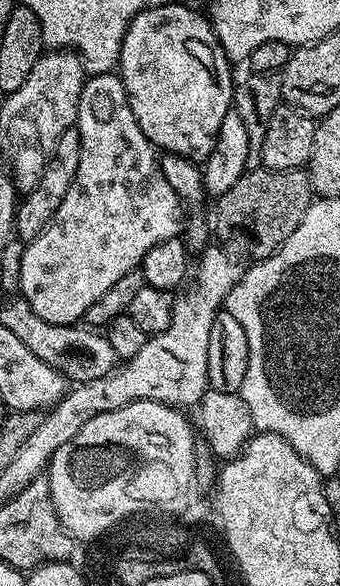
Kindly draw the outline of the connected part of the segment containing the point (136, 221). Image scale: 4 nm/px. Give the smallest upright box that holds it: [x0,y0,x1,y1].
[18,73,184,326]

